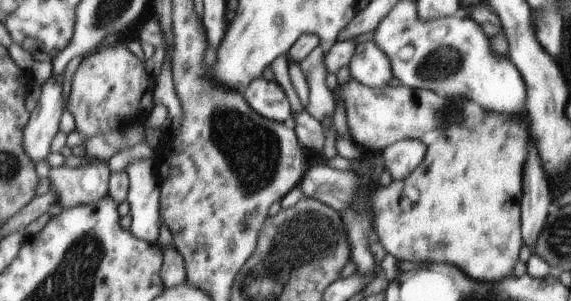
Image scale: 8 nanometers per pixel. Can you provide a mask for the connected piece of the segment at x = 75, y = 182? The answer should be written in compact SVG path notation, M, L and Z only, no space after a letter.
M88 157L88 164L80 168L49 167L48 191L58 194L58 205L63 209L80 204L96 204L115 192L111 188L112 172L106 160Z

